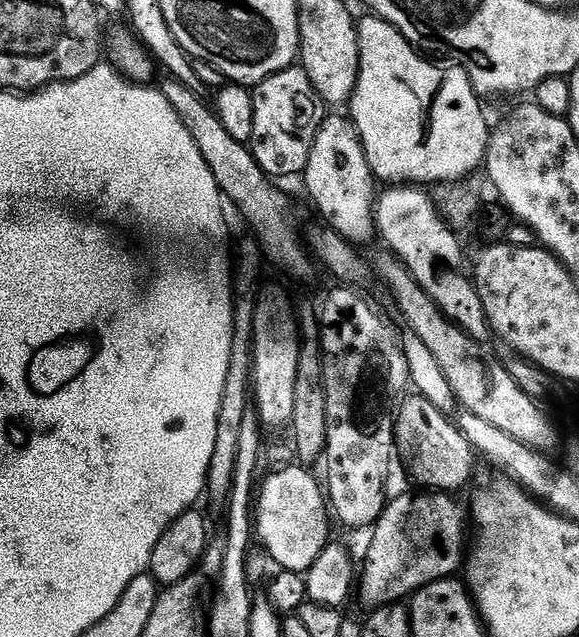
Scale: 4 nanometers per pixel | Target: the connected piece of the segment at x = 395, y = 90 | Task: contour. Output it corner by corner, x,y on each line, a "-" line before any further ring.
378,17
370,18
360,18
357,23
359,28
359,80
355,86
355,94
352,95
349,104
349,115
356,129
359,130
359,136
363,142
372,175
375,176
376,180
383,182
384,179
384,184
387,185
438,185
458,183
467,175
478,172
484,166
484,159
487,155
489,126
487,127
487,119
483,116
483,107
479,104
481,102
480,96
471,83
471,78
468,77
467,72
458,65
438,67
437,64
422,59
422,57
427,57
424,57
416,48
412,47
407,42
406,37
393,24

